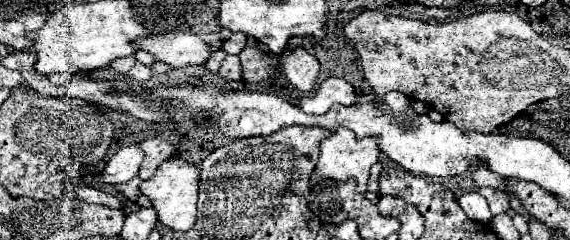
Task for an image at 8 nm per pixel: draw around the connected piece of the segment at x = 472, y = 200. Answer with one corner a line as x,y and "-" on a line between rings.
465,193
457,199
457,203
461,205
461,209
467,213
469,219
479,221
479,223
489,223
493,219
487,201
479,195
479,193

